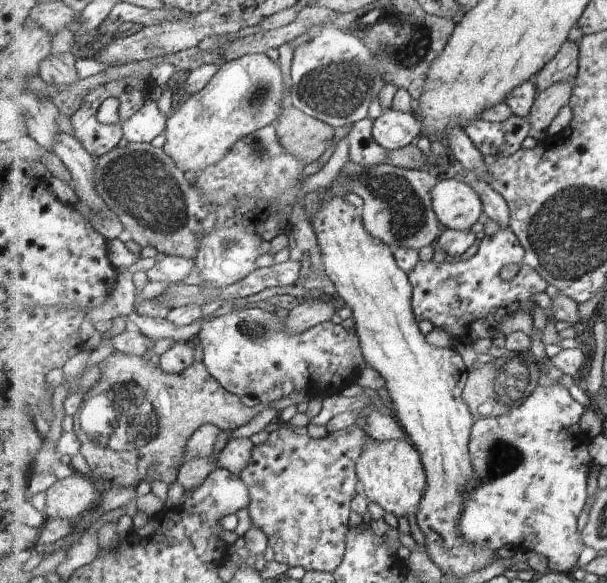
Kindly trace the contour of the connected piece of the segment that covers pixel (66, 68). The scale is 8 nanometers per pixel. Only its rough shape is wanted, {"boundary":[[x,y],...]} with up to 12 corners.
{"boundary":[[74,49],[41,63],[40,80],[67,85],[80,80]]}

